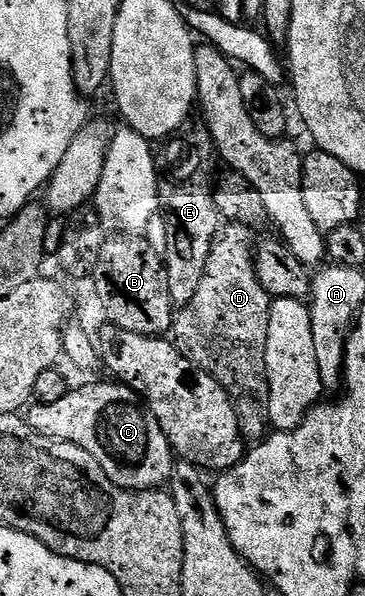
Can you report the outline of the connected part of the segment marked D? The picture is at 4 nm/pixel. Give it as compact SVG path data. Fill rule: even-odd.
M235 223L225 224L217 231L214 243L210 247L210 259L206 259L206 275L202 275L202 284L194 294L194 299L190 299L190 303L183 305L175 314L170 337L183 357L209 373L228 392L236 408L241 431L249 442L256 443L270 429L270 383L266 371L266 339L270 331L273 298L264 290L256 274L252 233L253 230L249 226Z

